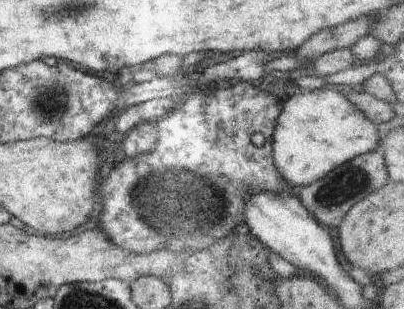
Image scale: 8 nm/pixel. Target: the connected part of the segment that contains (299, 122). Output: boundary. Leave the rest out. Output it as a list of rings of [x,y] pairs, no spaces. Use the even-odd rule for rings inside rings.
[[[300,91],[281,104],[280,123],[276,121],[272,133],[274,167],[293,190],[318,181],[334,167],[378,147],[377,125],[338,91]]]

